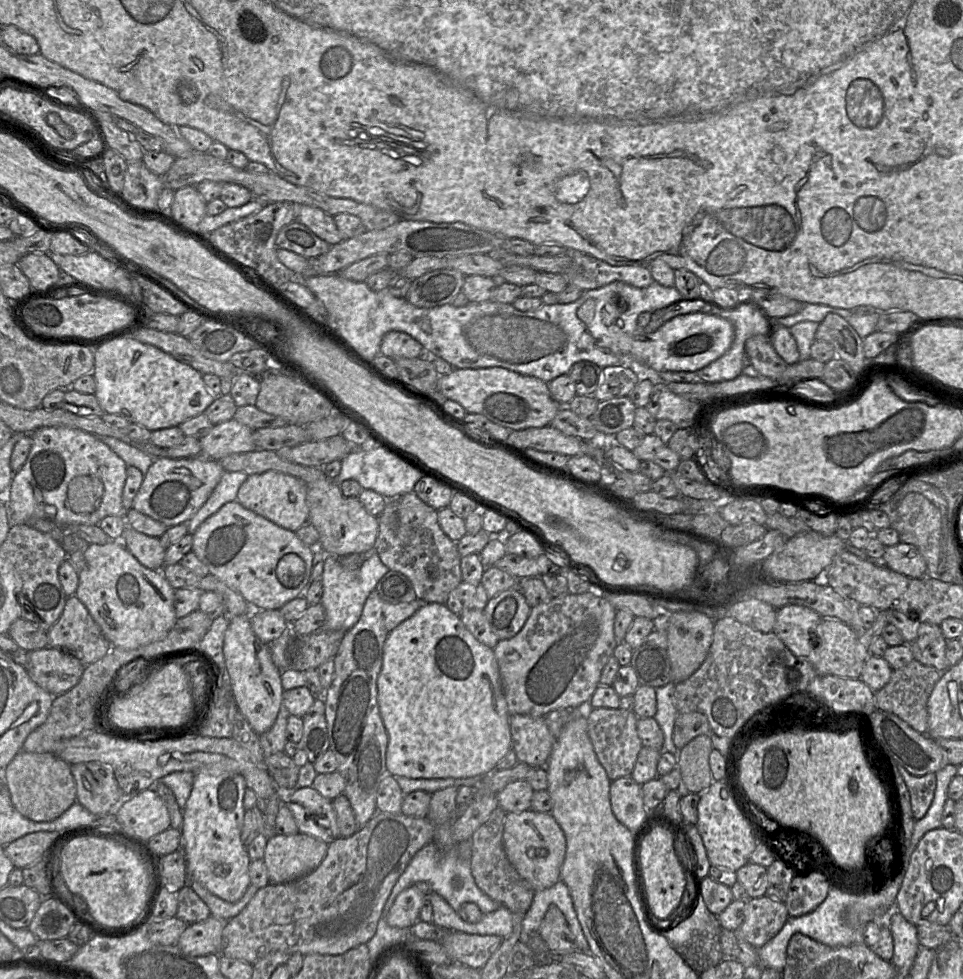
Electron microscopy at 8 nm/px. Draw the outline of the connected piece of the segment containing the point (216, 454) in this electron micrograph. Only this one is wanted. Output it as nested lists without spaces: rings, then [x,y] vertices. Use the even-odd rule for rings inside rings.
[[[235,419],[219,423],[199,439],[201,455],[218,461],[230,454],[255,451],[253,432]]]

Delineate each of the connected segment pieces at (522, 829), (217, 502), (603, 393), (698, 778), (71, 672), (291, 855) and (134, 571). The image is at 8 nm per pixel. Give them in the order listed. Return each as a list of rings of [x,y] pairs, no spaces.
[[[532,810],[506,813],[503,849],[510,864],[534,891],[552,887],[560,880],[566,853],[566,839],[554,817],[547,812]]]
[[[225,471],[207,501],[187,522],[188,533],[193,534],[208,517],[216,513],[224,504],[237,500],[238,490],[247,477],[248,475],[244,472]]]
[[[623,365],[607,366],[602,369],[602,384],[593,396],[600,402],[628,396],[639,382],[638,375]]]
[[[699,735],[673,754],[680,768],[684,792],[701,794],[710,787],[714,781],[709,765],[713,749],[710,736]]]
[[[47,646],[28,651],[28,663],[24,668],[37,685],[55,697],[79,682],[85,666],[66,651]]]
[[[300,832],[275,835],[268,840],[263,858],[269,883],[289,883],[309,874],[321,864],[327,849],[327,843]]]
[[[112,540],[104,545],[89,544],[83,555],[86,567],[78,573],[75,596],[85,605],[111,646],[131,650],[164,639],[178,618],[174,608],[175,589],[161,571],[143,566],[121,540]]]

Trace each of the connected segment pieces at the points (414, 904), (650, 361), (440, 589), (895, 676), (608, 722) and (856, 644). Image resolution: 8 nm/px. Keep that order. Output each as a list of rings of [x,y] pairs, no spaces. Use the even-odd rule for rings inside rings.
[[[414,885],[403,890],[389,910],[386,921],[397,928],[412,927],[419,918],[425,896]]]
[[[695,312],[678,315],[651,334],[645,333],[644,329],[638,329],[634,335],[622,334],[618,338],[618,348],[621,351],[621,364],[623,364],[623,357],[631,357],[640,365],[648,366],[656,371],[695,372],[725,354],[733,340],[734,327],[729,320],[713,314]]]
[[[414,492],[389,499],[379,522],[375,552],[391,571],[405,575],[421,603],[445,604],[450,592],[462,582],[461,556],[456,546],[441,529],[438,511],[425,504]]]
[[[913,659],[906,666],[893,670],[889,682],[875,692],[876,707],[879,710],[895,714],[917,732],[928,735],[927,702],[941,676],[942,673],[934,667]]]
[[[593,708],[592,710],[583,709],[583,711],[587,712],[587,733],[589,739],[593,745],[597,759],[606,771],[609,780],[612,782],[618,778],[630,776],[637,760],[638,753],[642,748],[642,743],[638,737],[636,728],[638,717],[634,711],[625,711],[620,708]]]
[[[822,618],[818,626],[818,644],[807,659],[821,675],[859,679],[869,656],[869,649],[859,641],[858,632],[837,618]]]

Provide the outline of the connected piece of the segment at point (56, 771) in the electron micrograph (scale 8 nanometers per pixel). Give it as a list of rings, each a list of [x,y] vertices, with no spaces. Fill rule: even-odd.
[[[20,751],[1,772],[1,776],[14,808],[30,820],[52,821],[76,802],[76,784],[70,764],[53,753]]]

